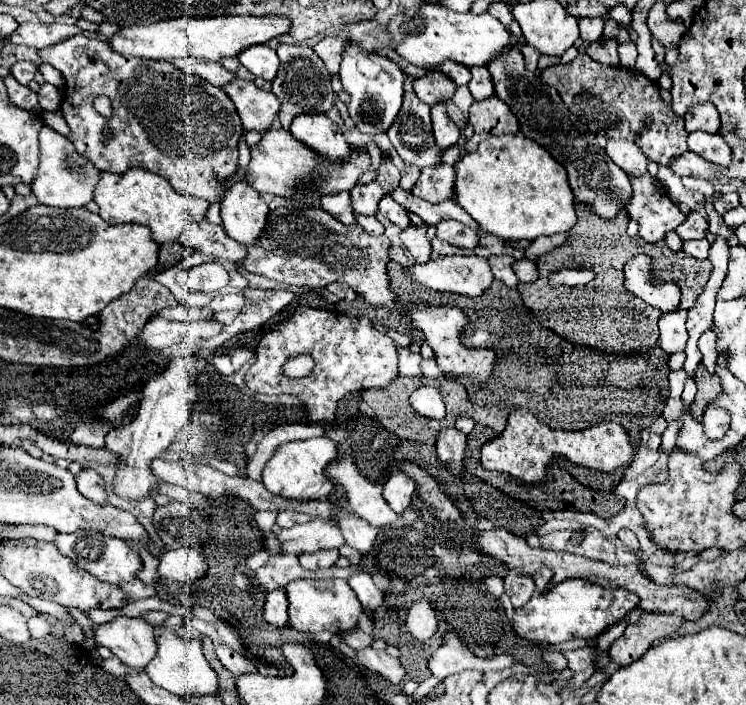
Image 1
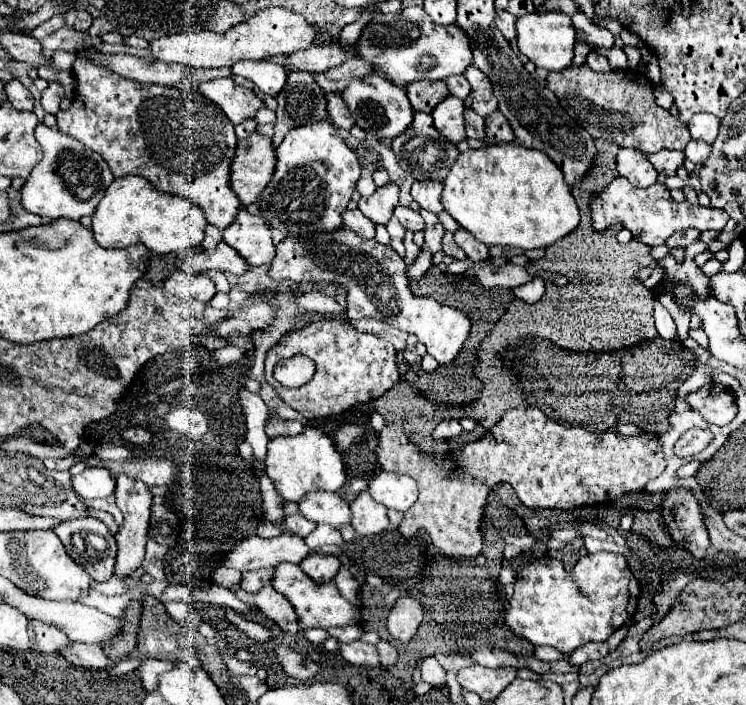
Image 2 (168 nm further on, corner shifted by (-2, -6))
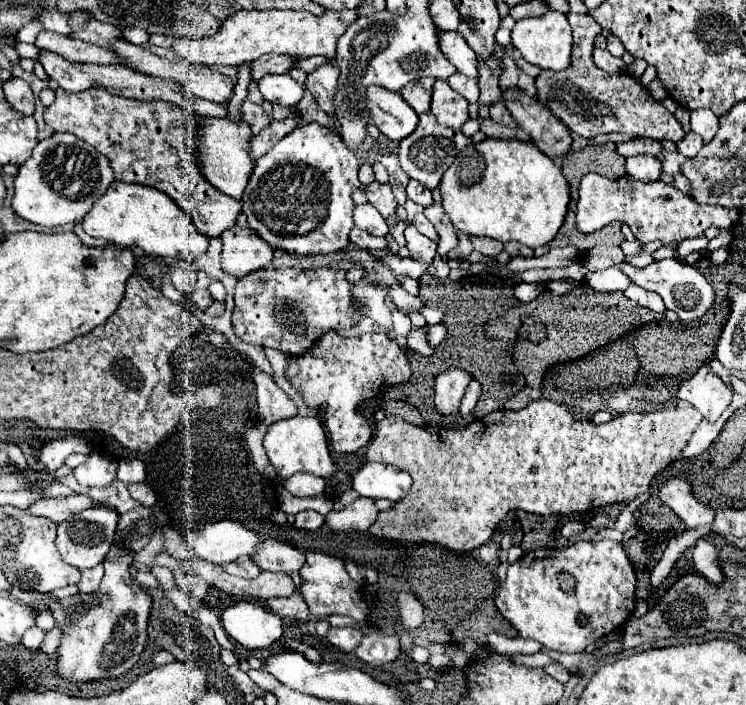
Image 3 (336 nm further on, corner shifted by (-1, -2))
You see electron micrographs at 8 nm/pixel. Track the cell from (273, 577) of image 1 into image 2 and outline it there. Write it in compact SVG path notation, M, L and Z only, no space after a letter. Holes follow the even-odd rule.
M259 568L259 570L251 570L251 572L243 572L243 580L241 580L241 588L249 594L259 592L263 586L271 584L273 578L273 570L267 568Z

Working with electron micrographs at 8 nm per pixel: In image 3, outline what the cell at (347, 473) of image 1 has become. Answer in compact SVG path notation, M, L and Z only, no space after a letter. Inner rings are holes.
M358 498L342 510L326 514L326 524L336 532L366 532L378 516L378 508L370 498Z

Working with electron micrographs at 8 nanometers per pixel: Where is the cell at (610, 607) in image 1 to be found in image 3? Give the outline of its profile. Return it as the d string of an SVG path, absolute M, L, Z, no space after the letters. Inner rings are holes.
M600 540L600 542L576 542L564 550L536 550L524 554L520 560L508 566L506 580L498 588L494 600L500 614L518 630L522 638L532 638L548 650L556 652L584 652L584 648L598 638L624 626L634 610L634 586L636 574L620 542ZM568 574L572 578L570 586L564 586L562 578Z

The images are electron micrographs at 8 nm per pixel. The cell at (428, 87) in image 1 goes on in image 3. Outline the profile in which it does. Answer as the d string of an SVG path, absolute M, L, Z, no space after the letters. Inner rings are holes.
M420 78L416 82L410 82L400 90L400 96L418 112L430 112L430 100L432 100L432 84L434 78Z

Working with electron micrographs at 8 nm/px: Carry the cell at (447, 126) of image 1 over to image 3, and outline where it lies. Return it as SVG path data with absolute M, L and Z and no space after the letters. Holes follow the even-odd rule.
M436 80L432 92L432 114L442 126L460 130L468 120L468 102L452 90L446 80Z

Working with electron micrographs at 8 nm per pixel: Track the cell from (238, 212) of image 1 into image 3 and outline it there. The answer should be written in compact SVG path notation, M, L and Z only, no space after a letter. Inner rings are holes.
M232 226L220 238L224 244L220 254L222 270L234 278L262 270L274 258L274 250L248 228Z

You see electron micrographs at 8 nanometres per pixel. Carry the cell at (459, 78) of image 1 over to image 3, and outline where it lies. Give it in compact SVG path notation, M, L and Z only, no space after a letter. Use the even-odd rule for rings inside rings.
M452 74L450 78L448 78L448 84L456 90L456 92L460 92L468 102L476 102L478 100L478 94L480 94L480 90L478 90L478 80L476 78L466 78L464 74Z

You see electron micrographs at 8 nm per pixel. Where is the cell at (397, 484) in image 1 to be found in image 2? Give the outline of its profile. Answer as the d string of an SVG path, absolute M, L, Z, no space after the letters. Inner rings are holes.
M381 472L371 480L369 492L383 506L399 512L407 512L417 500L415 480L407 474Z

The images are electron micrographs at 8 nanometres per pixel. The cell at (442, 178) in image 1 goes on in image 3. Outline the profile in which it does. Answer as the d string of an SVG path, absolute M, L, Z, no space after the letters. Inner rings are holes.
M410 180L406 186L406 192L408 192L408 198L420 206L430 206L434 202L432 192L426 186L422 186L418 180Z

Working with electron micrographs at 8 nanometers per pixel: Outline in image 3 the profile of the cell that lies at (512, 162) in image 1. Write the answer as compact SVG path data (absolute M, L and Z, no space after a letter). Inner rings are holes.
M486 138L458 152L458 158L444 172L440 182L446 216L466 236L486 236L500 242L520 242L538 248L558 234L570 190L560 166L542 154L532 142Z

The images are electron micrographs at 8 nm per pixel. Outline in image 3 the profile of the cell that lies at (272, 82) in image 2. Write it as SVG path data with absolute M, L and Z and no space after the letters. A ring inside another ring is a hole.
M268 74L258 82L258 88L264 100L286 108L294 108L304 96L302 84L298 84L290 74Z

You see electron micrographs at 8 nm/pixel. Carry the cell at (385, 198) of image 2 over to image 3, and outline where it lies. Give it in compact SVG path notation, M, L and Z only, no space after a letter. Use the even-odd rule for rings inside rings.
M372 182L370 186L364 188L366 196L368 196L368 202L384 216L384 218L390 218L396 214L396 200L394 200L394 194L392 194L392 188L390 184L380 184L380 182Z

